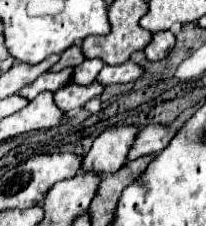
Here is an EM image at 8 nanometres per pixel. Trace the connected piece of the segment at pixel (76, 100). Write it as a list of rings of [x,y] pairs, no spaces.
[[[69,82],[67,86],[63,86],[61,90],[57,90],[53,94],[53,100],[57,102],[57,108],[63,112],[75,110],[75,108],[83,108],[91,98],[99,96],[103,92],[103,86],[99,82],[87,84],[87,86],[77,86],[73,82]]]

